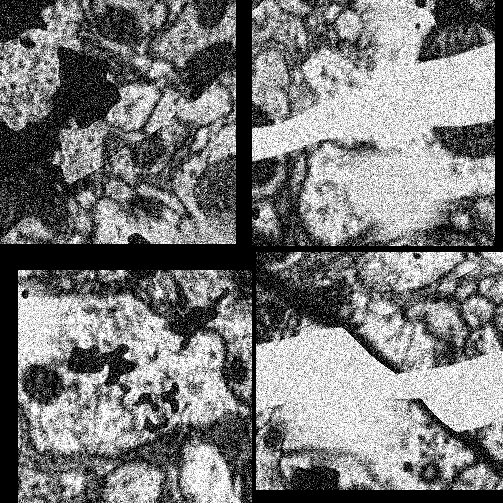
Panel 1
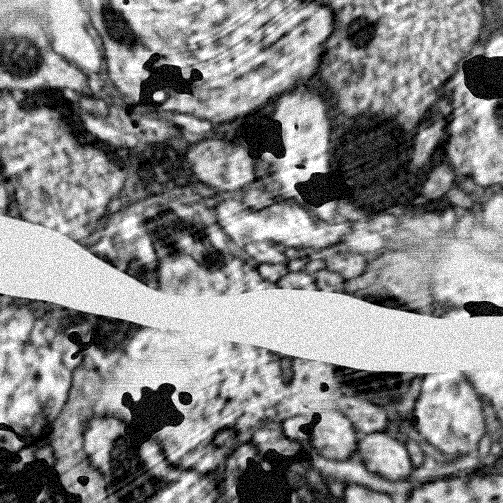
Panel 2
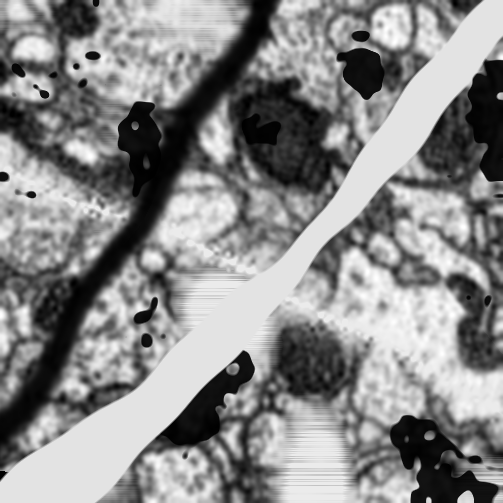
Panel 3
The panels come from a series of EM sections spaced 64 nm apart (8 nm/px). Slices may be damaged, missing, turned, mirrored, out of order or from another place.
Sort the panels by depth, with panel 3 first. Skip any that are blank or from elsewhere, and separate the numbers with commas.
3, 2, 1

